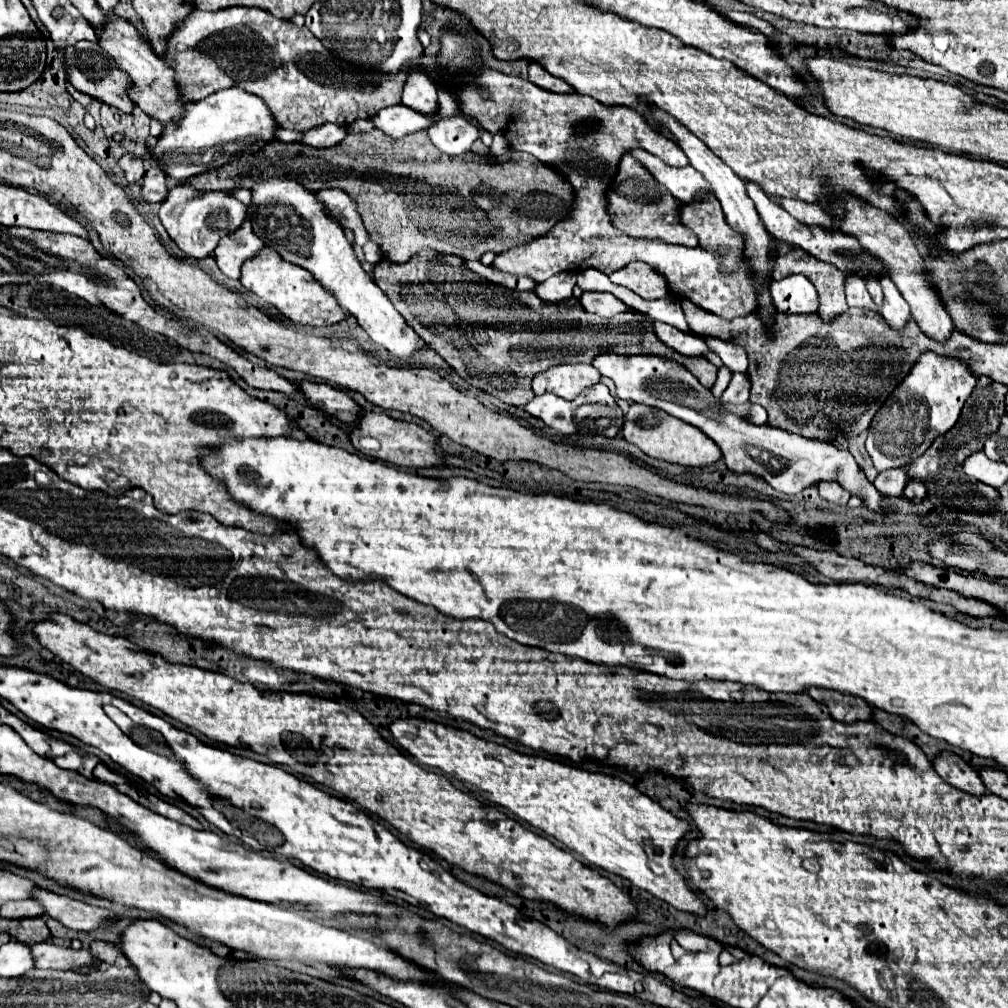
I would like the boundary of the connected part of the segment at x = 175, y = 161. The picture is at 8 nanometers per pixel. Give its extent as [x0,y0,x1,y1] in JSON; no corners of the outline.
[152,88,276,182]

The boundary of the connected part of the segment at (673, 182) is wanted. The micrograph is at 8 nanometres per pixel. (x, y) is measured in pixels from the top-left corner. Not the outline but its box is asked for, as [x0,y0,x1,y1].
[632,150,712,202]

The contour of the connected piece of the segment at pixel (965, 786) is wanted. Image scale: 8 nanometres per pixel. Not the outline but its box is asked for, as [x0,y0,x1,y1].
[934,752,988,796]

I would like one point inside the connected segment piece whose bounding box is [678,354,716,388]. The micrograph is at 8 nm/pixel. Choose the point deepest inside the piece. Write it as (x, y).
(704, 371)

